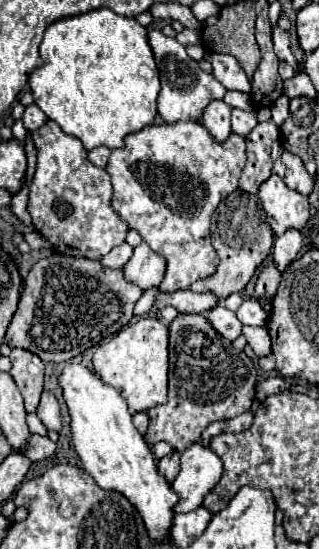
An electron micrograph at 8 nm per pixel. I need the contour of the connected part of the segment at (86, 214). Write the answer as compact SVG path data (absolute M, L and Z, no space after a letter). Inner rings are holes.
M46 121L44 127L32 131L32 141L38 151L38 161L36 173L28 185L28 213L32 217L34 229L52 243L52 251L68 257L102 259L108 255L108 251L124 243L128 223L124 223L124 219L120 219L120 215L116 215L112 209L112 179L106 169L100 169L88 161L88 153L80 139L64 135L64 131L54 121Z

